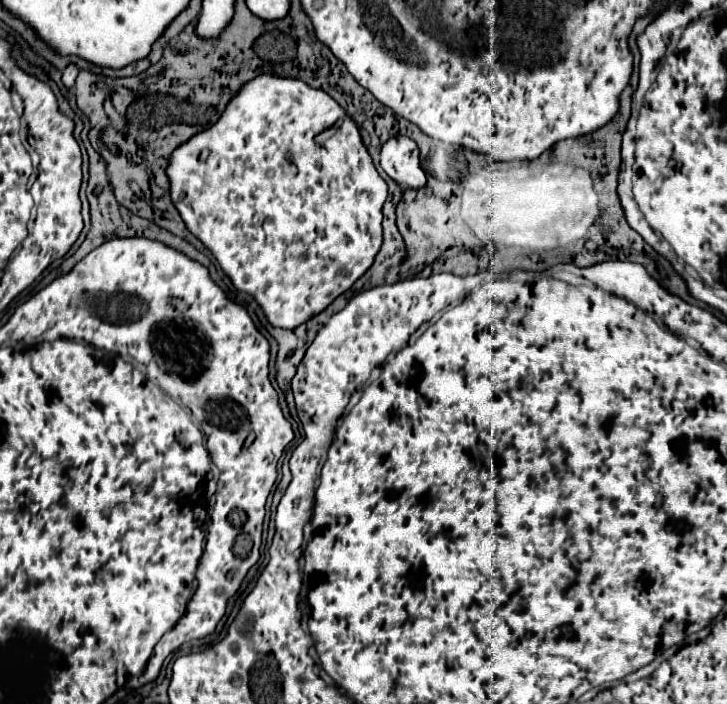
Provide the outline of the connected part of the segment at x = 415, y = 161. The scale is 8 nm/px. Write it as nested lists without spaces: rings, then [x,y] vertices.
[[[407,136],[389,138],[381,148],[383,170],[403,188],[425,186],[425,172],[421,170],[419,148]]]

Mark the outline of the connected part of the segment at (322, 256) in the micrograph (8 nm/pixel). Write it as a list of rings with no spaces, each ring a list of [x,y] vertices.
[[[261,74],[259,78],[253,78],[251,82],[247,82],[239,90],[239,94],[229,102],[227,110],[223,112],[223,116],[219,118],[217,124],[213,124],[209,130],[193,136],[189,142],[181,144],[173,152],[171,164],[167,168],[167,176],[171,180],[171,198],[177,204],[181,218],[185,220],[189,232],[195,234],[213,252],[213,256],[217,258],[223,272],[231,278],[233,286],[239,292],[247,292],[255,298],[255,302],[263,308],[267,320],[275,328],[293,330],[295,326],[301,326],[315,314],[323,312],[337,296],[347,292],[355,284],[355,280],[359,280],[371,268],[373,258],[379,252],[381,242],[383,242],[381,206],[387,198],[387,184],[375,170],[371,156],[367,154],[367,150],[361,142],[357,124],[343,112],[343,108],[331,96],[327,96],[323,90],[307,86],[301,80],[277,78],[277,76],[273,78],[269,74]]]

